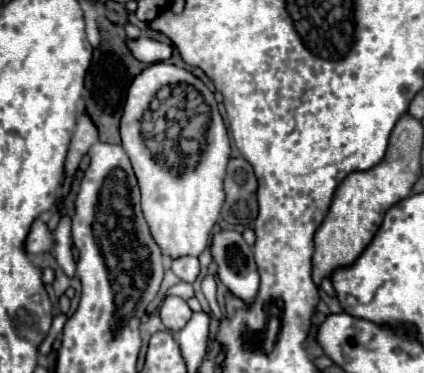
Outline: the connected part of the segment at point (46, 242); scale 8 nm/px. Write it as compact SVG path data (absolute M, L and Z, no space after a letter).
M37 218L33 224L31 224L31 230L27 234L27 240L25 240L25 252L29 254L41 254L41 252L49 252L53 248L53 238L47 230L47 224Z

